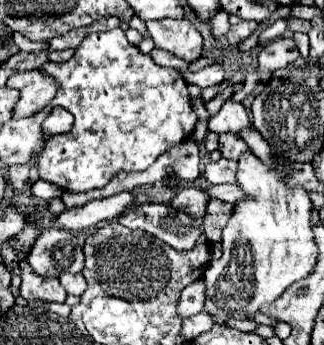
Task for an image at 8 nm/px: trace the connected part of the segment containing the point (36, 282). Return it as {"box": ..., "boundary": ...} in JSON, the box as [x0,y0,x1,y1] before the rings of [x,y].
{"box":[19,260,65,302],"boundary":[[[27,260],[19,262],[19,270],[21,270],[21,296],[25,300],[49,300],[49,302],[65,302],[65,288],[61,288],[59,278],[45,278],[35,274],[29,268]]]}

